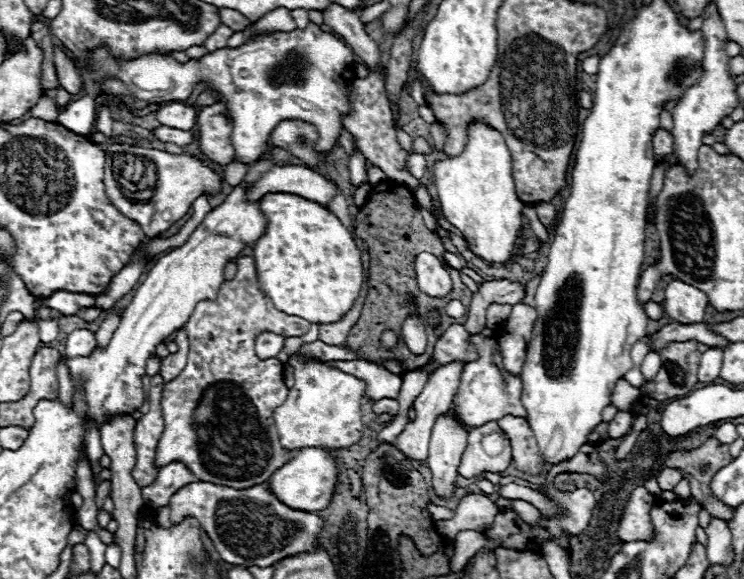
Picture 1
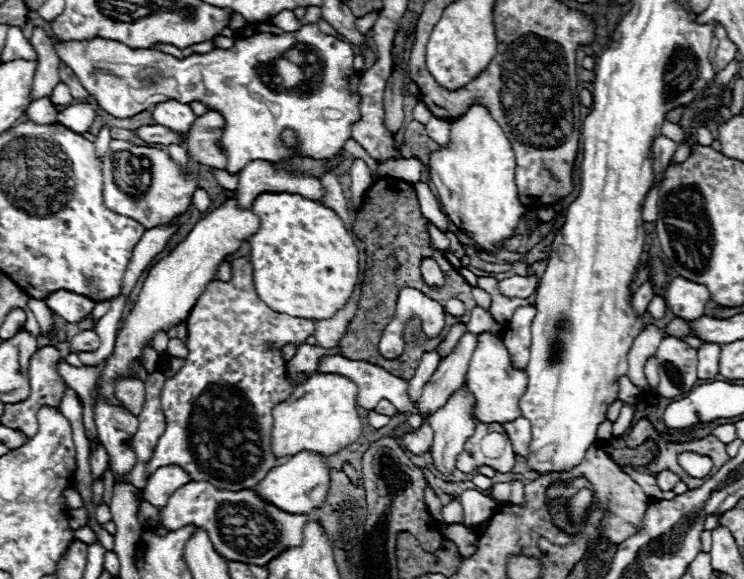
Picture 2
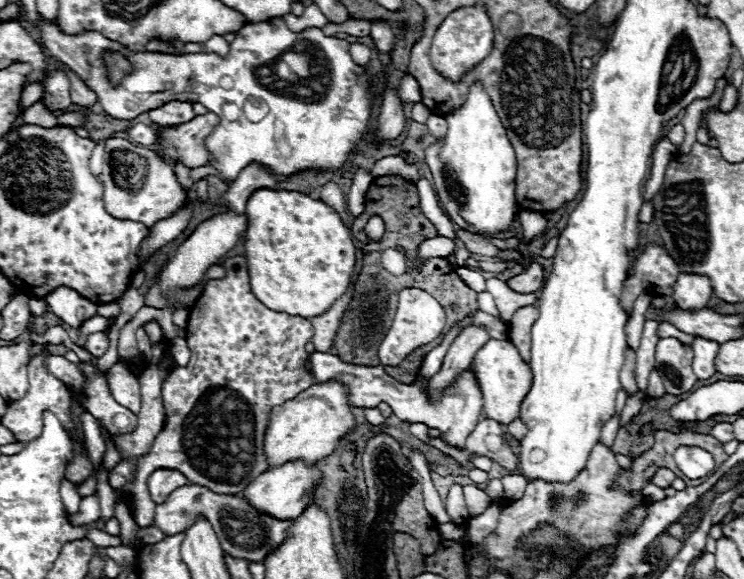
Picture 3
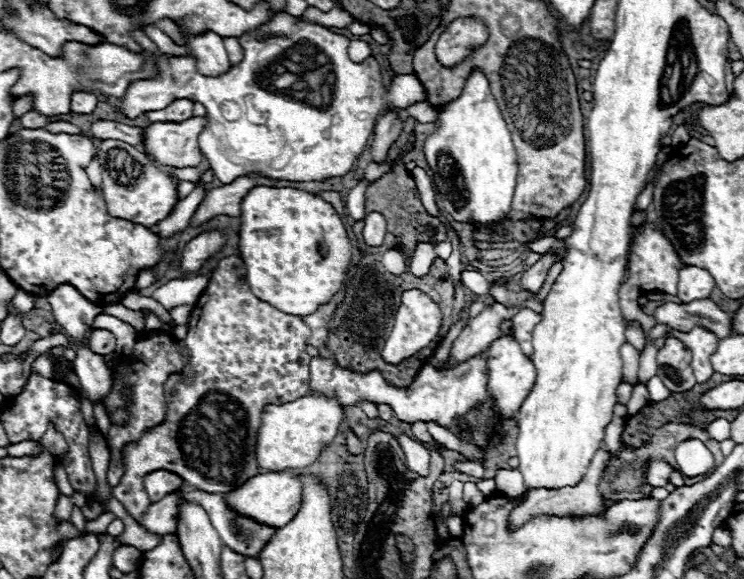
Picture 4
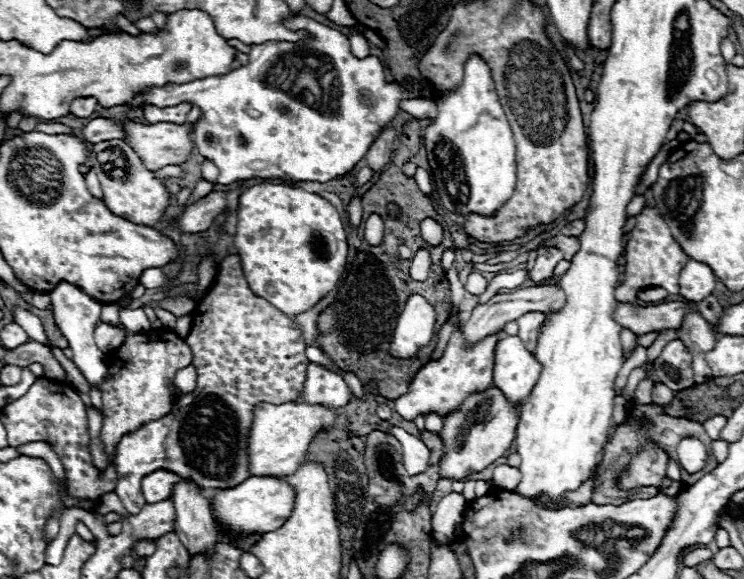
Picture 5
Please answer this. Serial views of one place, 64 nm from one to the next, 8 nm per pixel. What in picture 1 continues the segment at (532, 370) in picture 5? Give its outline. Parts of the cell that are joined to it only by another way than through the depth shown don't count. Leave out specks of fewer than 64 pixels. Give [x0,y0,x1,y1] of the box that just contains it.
[454,330,526,426]

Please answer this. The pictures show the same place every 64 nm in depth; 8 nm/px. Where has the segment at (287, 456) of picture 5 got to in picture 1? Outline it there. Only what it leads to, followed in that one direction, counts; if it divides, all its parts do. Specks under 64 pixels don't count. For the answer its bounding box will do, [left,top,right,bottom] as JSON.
[274,356,366,450]

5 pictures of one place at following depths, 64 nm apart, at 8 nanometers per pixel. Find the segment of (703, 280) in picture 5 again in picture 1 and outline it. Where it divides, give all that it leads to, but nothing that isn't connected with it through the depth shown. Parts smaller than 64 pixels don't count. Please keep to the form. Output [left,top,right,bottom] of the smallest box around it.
[664,280,708,324]

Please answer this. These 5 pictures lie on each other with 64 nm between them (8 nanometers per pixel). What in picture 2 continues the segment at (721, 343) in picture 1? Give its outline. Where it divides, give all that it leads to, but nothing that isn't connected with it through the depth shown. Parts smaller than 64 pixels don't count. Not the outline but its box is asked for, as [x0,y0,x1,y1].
[664,318,692,338]

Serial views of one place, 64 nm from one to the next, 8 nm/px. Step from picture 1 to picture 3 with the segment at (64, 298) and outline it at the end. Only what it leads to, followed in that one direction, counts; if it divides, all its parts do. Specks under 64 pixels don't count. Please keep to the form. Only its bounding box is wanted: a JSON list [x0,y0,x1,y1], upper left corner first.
[46,288,96,328]

